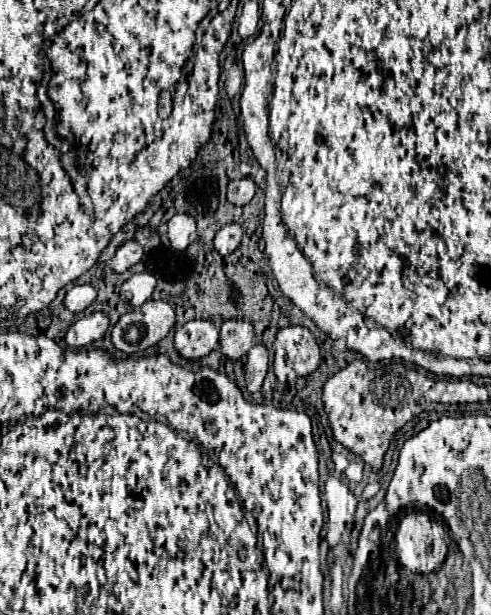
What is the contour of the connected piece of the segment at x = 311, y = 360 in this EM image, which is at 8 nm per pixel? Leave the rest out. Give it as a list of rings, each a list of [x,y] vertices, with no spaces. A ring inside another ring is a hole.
[[[308,327],[278,329],[274,339],[274,373],[278,381],[296,381],[310,375],[320,363],[320,349]]]

